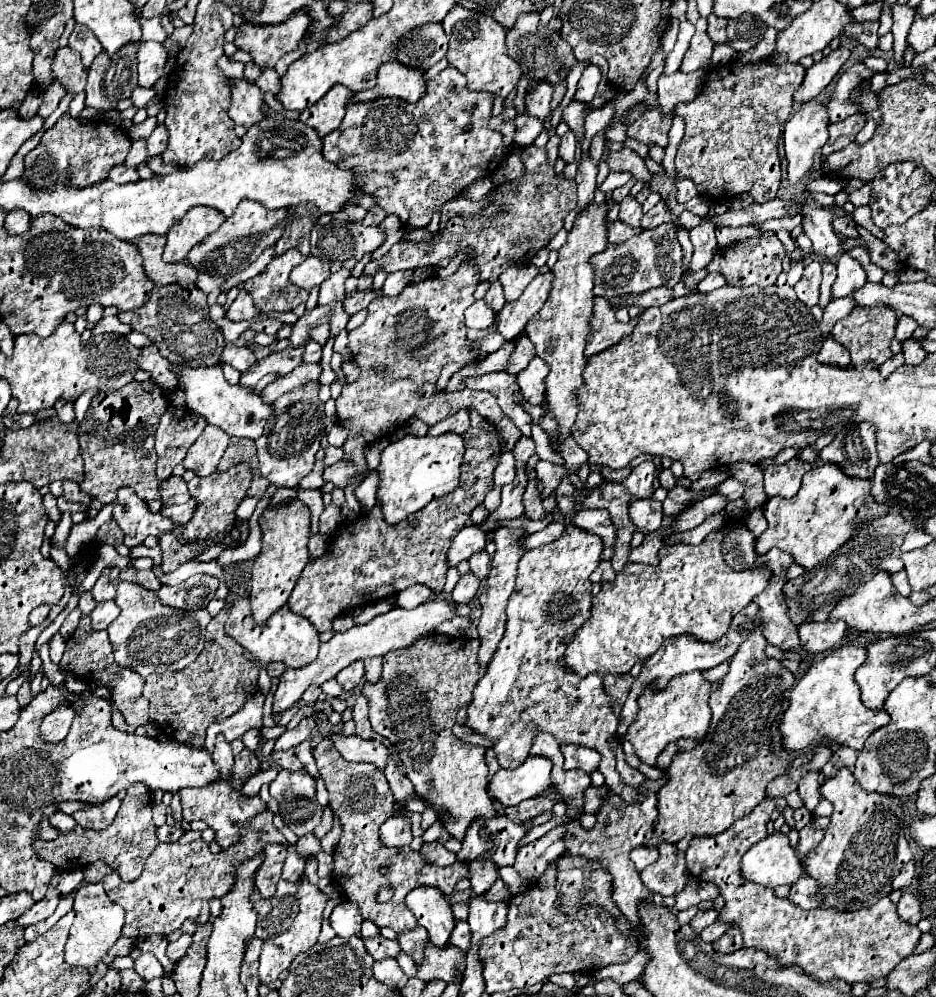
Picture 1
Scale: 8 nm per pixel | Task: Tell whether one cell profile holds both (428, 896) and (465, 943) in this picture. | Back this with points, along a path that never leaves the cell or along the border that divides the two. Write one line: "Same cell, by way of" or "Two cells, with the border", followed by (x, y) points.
Two cells, with the border (449, 944), (449, 937), (451, 936), (453, 929), (455, 928), (456, 921)

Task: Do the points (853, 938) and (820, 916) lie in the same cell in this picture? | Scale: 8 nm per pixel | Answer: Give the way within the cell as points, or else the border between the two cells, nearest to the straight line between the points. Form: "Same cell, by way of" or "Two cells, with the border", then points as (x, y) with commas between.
Same cell, by way of (840, 921)

